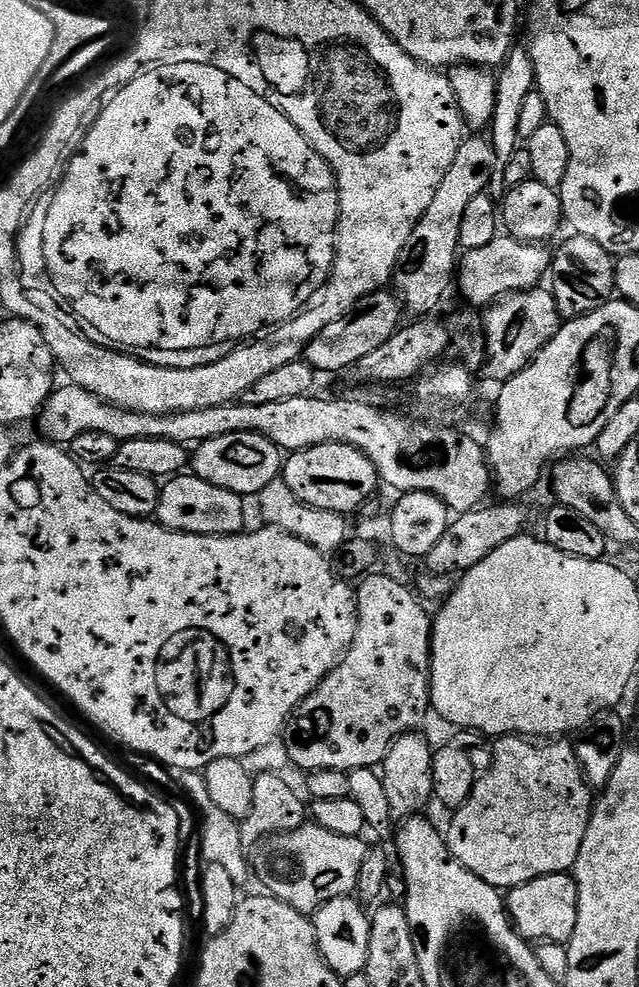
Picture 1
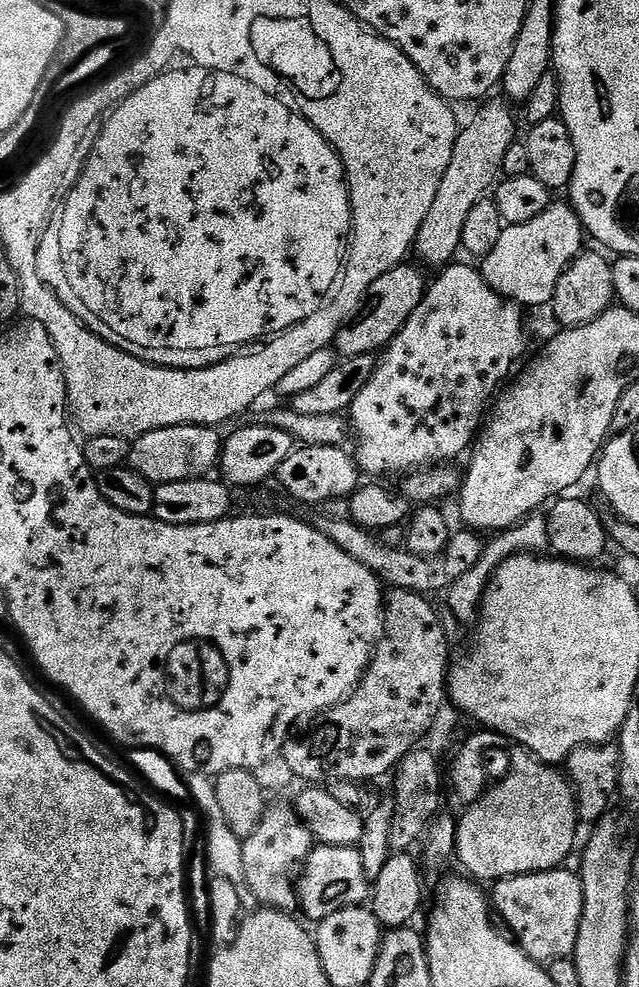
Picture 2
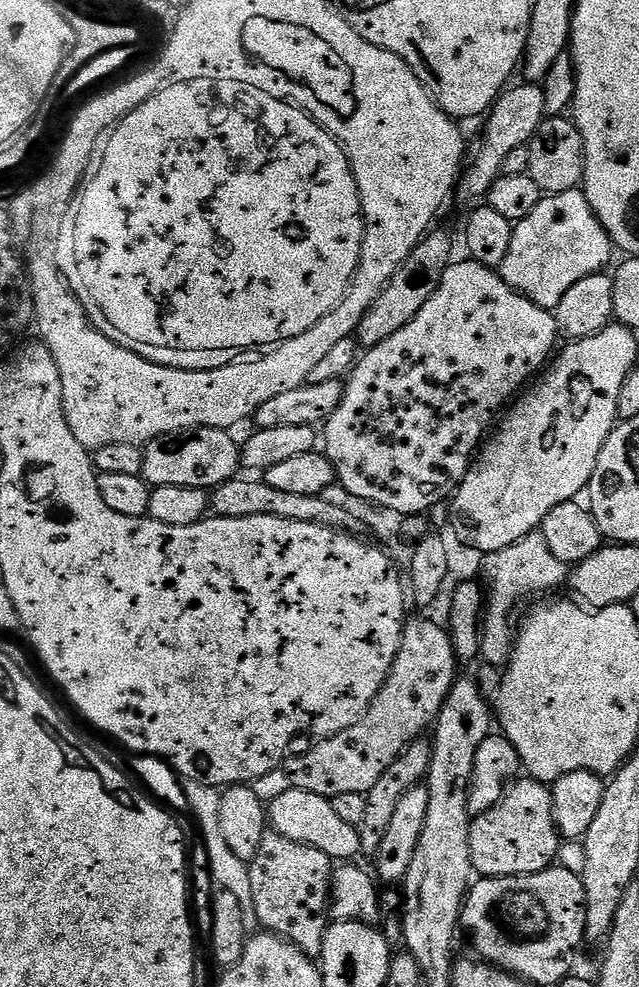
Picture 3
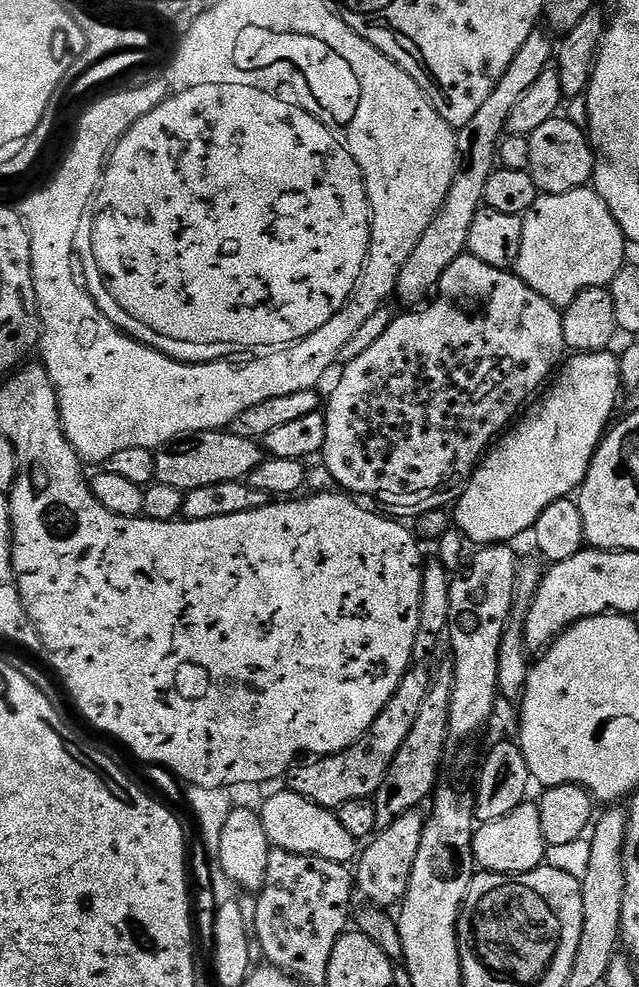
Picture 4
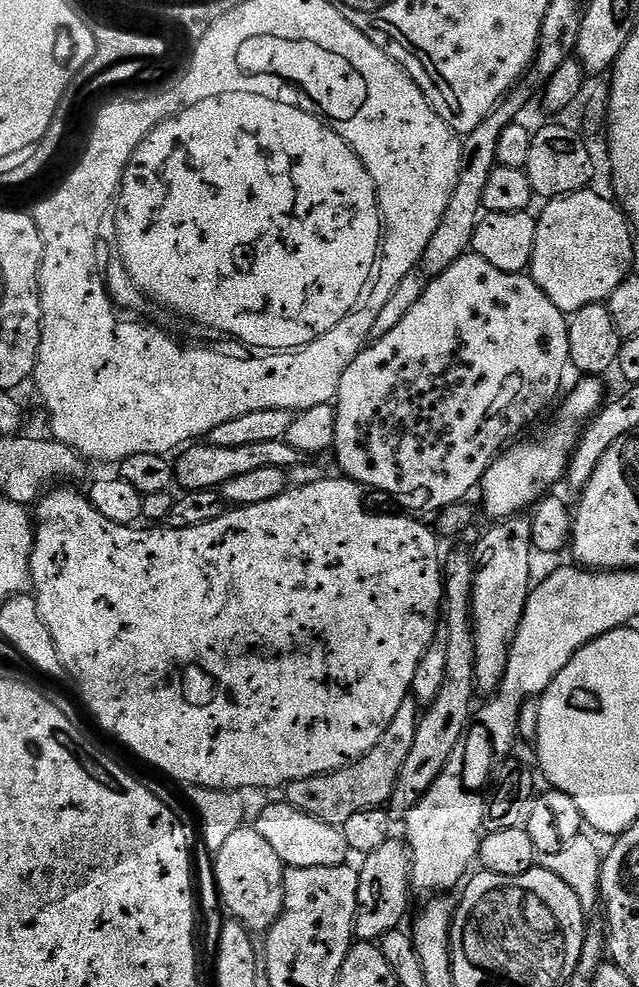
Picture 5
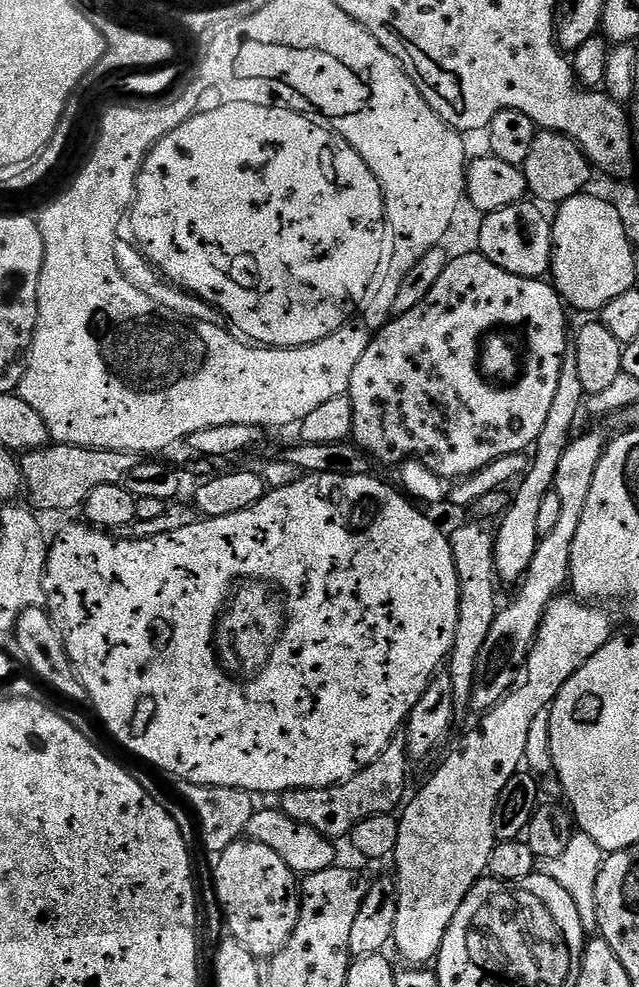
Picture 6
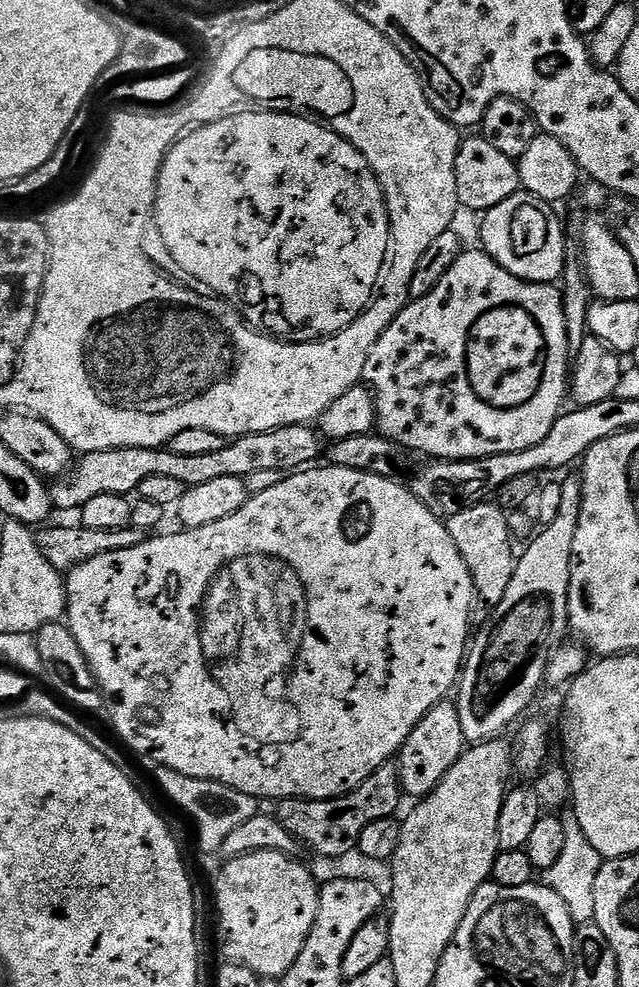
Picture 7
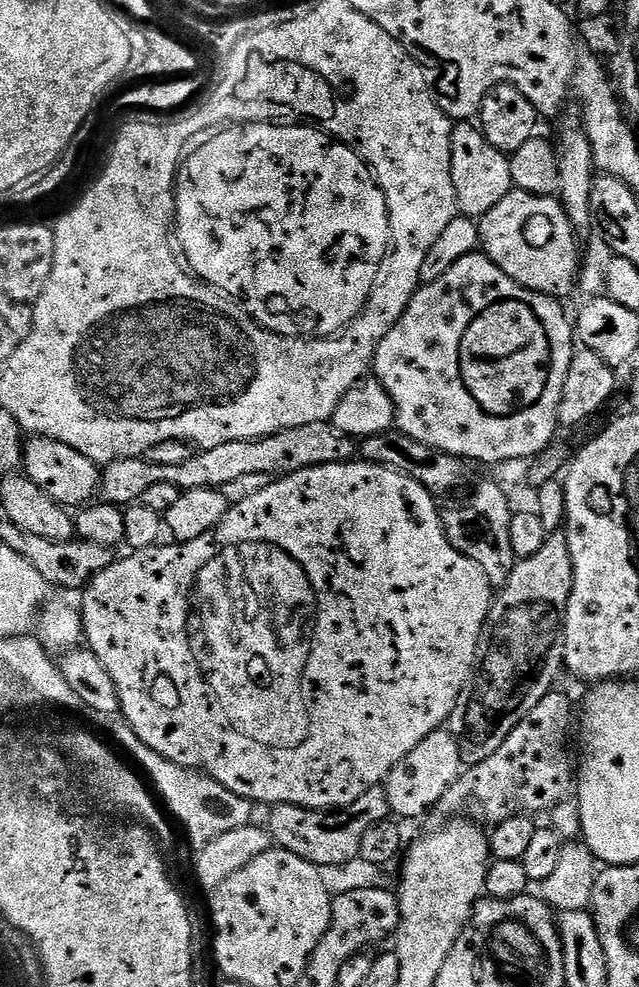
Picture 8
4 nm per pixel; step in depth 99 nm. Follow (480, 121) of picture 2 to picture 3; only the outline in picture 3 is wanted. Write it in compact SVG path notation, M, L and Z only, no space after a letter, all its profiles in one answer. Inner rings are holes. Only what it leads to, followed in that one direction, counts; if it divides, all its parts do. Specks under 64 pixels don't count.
M513 83L501 92L483 121L484 133L480 136L480 145L473 156L471 153L458 181L458 192L464 196L487 197L496 179L502 175L502 158L506 158L510 150L527 146L538 126L546 118L543 108L543 87L540 84L519 83Z

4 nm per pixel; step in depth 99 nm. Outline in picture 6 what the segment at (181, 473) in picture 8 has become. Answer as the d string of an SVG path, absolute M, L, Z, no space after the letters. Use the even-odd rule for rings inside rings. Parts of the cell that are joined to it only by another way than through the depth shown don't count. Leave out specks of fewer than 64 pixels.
M49 443L38 452L25 452L19 457L20 469L24 475L26 496L29 496L31 507L37 513L44 512L68 512L71 508L79 509L90 498L91 492L98 490L98 486L110 486L111 484L123 484L126 474L134 470L138 462L135 452L115 452L114 450L98 450L97 448L79 448L69 444Z

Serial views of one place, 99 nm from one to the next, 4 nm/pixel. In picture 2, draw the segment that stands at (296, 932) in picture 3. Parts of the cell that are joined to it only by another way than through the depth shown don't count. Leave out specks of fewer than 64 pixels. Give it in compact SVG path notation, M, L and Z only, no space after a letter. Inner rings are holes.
M284 804L265 807L254 834L242 840L242 870L246 870L246 886L250 886L257 905L289 914L297 911L300 903L297 881L313 847L312 831L300 821L295 807L287 808Z

